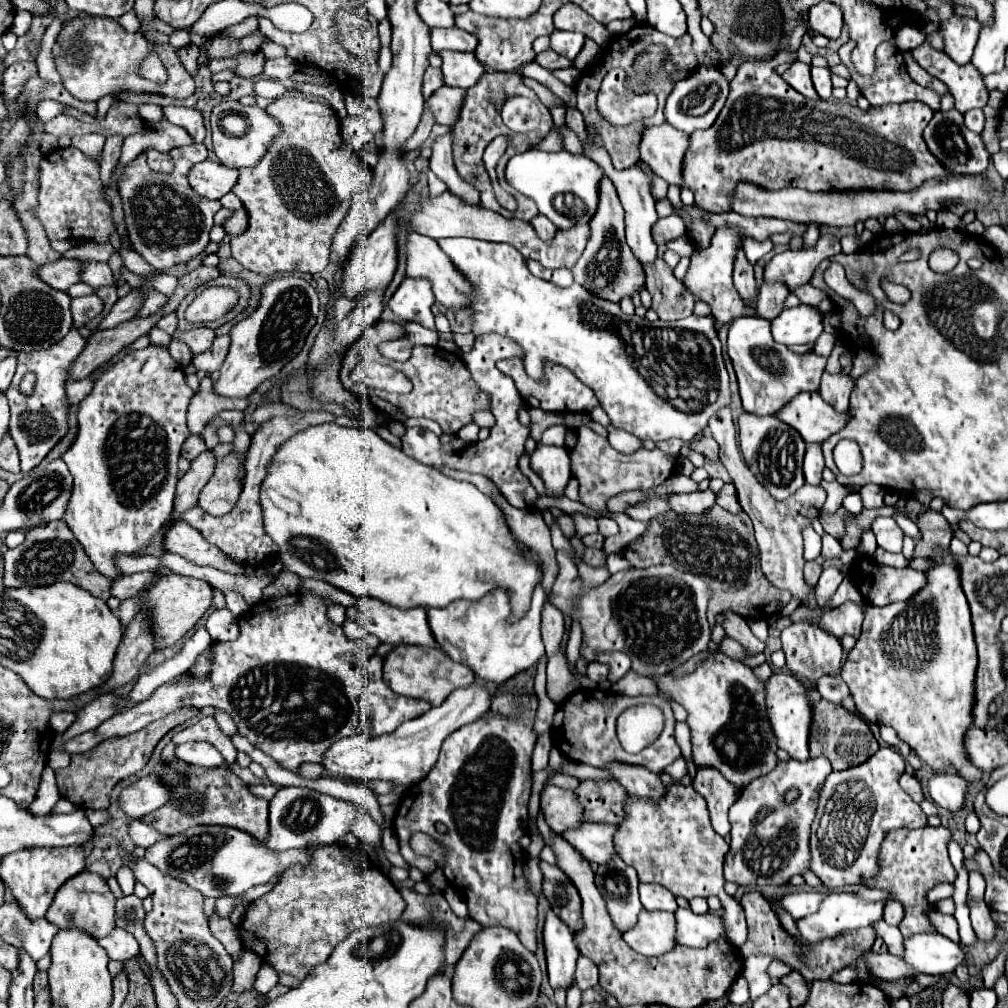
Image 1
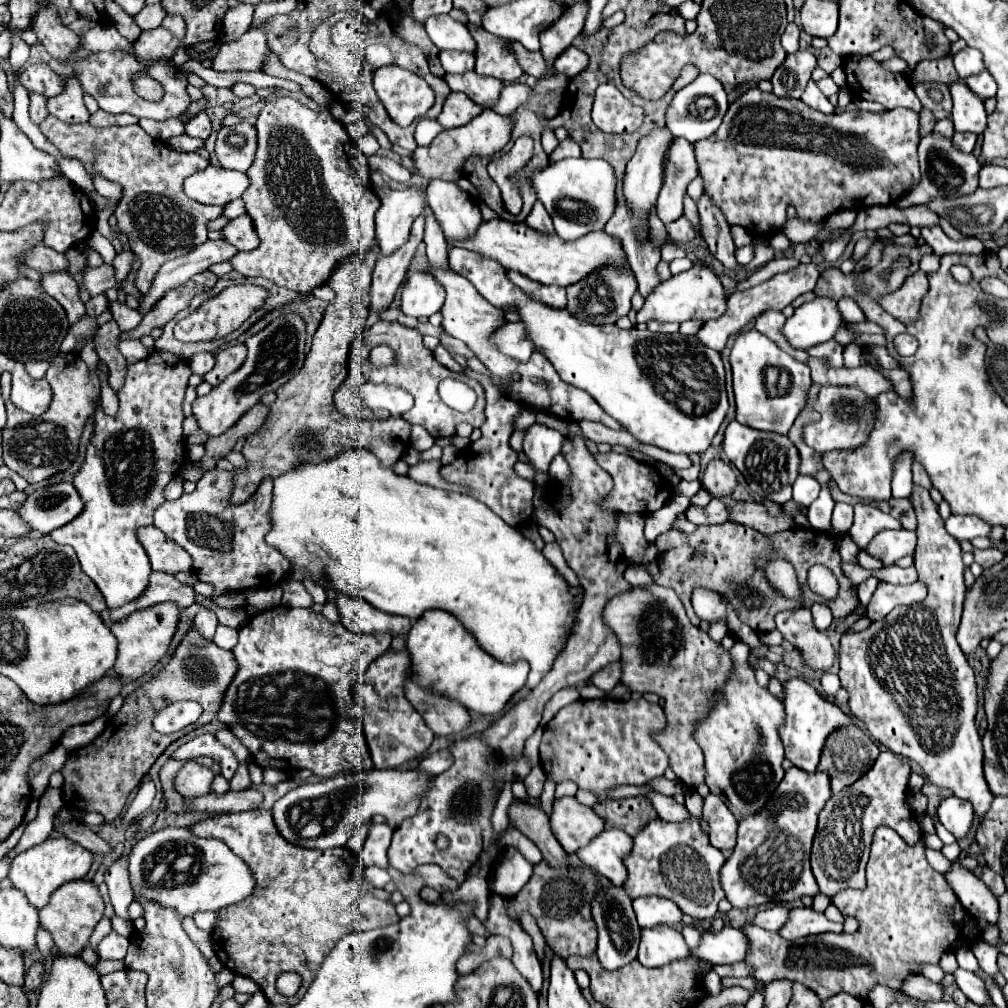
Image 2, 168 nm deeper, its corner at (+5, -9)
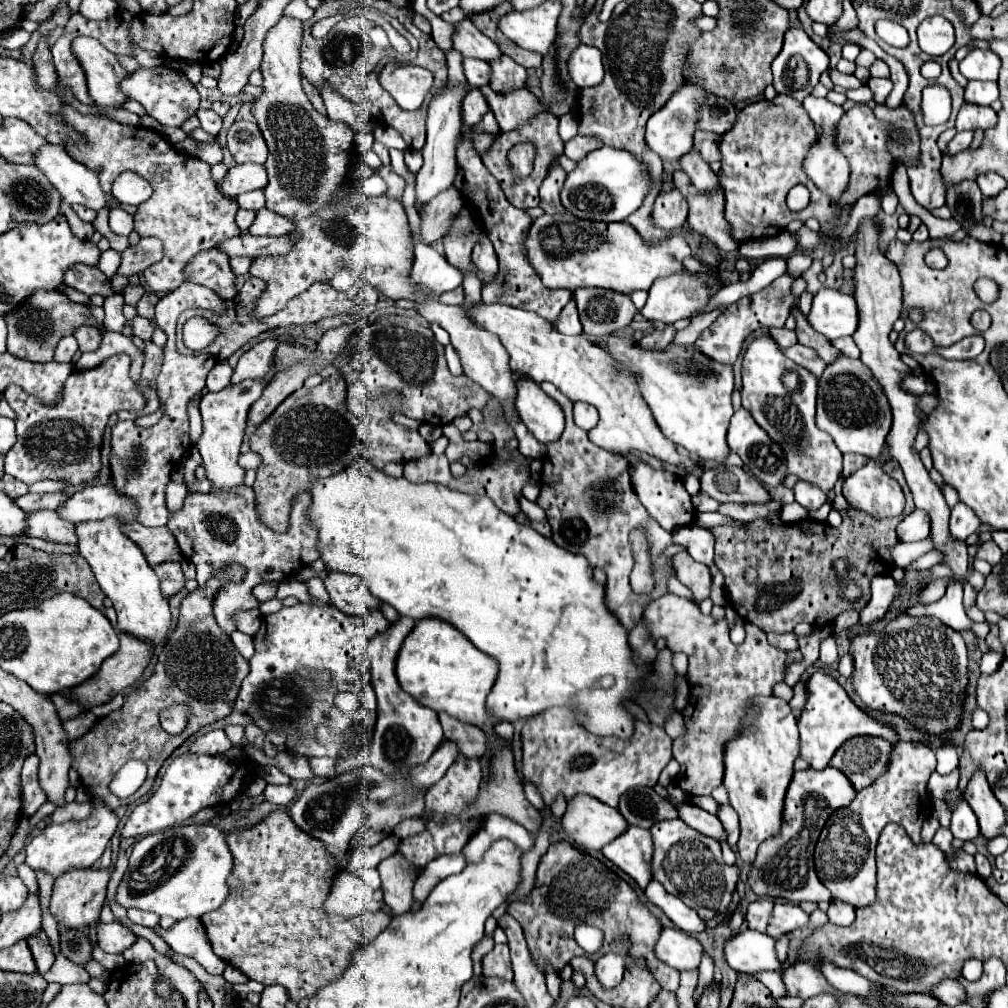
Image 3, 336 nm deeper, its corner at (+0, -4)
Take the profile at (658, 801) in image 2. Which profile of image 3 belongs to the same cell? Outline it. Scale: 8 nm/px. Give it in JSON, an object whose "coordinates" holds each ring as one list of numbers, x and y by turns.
{"coordinates":[[679,805,677,809,679,809,681,819,683,819,689,827,693,827,695,831,705,833,707,837,713,837,713,839,717,839,717,841,721,841,721,839,727,841,725,829,723,829,721,821,717,819,717,815,711,815,711,813,703,811,703,809,697,807,697,805]]}

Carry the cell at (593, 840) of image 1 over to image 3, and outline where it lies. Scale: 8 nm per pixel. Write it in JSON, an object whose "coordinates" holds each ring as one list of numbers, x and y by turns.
{"coordinates":[[629,827,621,837,605,845,601,851,609,861,631,875,641,889,649,885,653,855,653,839,649,835,649,829]]}

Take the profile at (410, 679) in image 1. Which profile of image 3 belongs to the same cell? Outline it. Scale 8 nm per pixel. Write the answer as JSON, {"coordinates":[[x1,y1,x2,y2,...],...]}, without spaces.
{"coordinates":[[439,713,439,721,443,725,445,739,453,739,459,743,461,755,473,755,473,759,481,759,487,751,487,737,485,733,469,723,461,723,459,719]]}

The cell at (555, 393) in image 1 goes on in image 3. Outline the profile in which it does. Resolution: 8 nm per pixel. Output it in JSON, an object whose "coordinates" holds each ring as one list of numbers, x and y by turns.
{"coordinates":[[495,303,495,305,479,305,475,309,469,307,469,313,479,327,499,337,499,341,505,345,505,349,511,355,513,371,521,371,537,383,541,381,553,383,573,403,585,401,597,407,599,425,588,432,588,437,593,443,613,453,629,455,631,451,641,451,659,461,681,467,685,475,695,475,697,479,701,477,703,473,701,463,693,457,677,453,675,445,657,427,649,411,649,405,641,399,637,383,633,383,633,377,625,375,625,371,617,371,617,363,613,363,613,357,605,349,593,345,585,335,577,337,561,335,559,331,555,331,555,327,549,321,525,309]]}

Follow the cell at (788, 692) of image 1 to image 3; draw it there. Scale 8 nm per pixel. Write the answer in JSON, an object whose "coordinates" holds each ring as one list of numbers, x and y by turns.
{"coordinates":[[825,673,811,675,807,683,809,699,807,705,801,711,799,717,799,733,801,733,801,757,813,767,813,769,825,769,835,755,835,751,849,739,859,735,871,735,887,739,889,743,897,743,897,731,879,719,869,717,863,709,859,709,847,695,847,691,837,683,835,677]]}

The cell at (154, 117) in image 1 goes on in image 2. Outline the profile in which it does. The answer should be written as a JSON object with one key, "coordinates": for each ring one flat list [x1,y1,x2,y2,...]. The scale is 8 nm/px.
{"coordinates":[[182,134,182,136,172,136,172,138,168,138,168,144,172,144,172,148,174,148,174,150,180,150,180,152,192,152,192,150,204,146,204,140,190,138,190,136]]}

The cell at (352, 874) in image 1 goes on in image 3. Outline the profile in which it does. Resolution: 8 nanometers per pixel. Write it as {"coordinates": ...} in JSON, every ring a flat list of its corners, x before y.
{"coordinates":[[275,811,259,825,229,837,229,849,233,855,233,871,229,877,227,901,217,911,201,917,211,947,217,957,241,969,249,979,263,985,283,985,295,1003,311,997,325,983,337,979,349,965,353,947,369,943,369,939,389,927,391,917,381,911,379,915,359,915,353,919,327,917,323,913,323,901,327,899,335,877,333,857,325,851,323,843,295,827,293,819,283,811]]}

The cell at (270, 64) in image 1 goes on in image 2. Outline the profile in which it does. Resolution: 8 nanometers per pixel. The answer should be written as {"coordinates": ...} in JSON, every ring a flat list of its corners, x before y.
{"coordinates":[[250,30,238,42,224,42,218,56,212,62,216,72,234,72,234,70,262,70,268,58,268,46,264,32]]}

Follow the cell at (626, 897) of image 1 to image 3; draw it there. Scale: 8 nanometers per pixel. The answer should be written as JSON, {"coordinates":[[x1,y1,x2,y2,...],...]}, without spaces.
{"coordinates":[[607,953,605,957,601,957,595,963,595,975,597,975,597,981,601,983,601,987,613,989,615,985,621,983,623,971,625,971,625,959,627,957,623,957,623,955]]}

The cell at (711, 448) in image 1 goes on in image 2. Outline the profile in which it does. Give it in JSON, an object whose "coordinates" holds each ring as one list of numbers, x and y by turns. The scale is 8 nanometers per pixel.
{"coordinates":[[714,458,714,460,706,466,704,478,706,478,706,482,712,480,712,490,708,490,708,492,710,492,710,496,714,496,714,498,730,496,730,494,734,492,736,476,734,476,732,468,730,468,726,462,722,462,720,458]]}

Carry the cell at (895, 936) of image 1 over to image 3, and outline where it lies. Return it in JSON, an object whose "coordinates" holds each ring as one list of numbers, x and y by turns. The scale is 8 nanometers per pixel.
{"coordinates":[[987,959,983,965,983,974,979,981,968,982,959,974,959,983,967,989,969,995,977,995,977,997,985,997,989,995,989,991,993,991,993,987,1003,987,1005,985,1005,965,999,959]]}

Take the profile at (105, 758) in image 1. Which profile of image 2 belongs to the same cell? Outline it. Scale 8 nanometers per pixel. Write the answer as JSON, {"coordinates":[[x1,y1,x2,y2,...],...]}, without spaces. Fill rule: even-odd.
{"coordinates":[[192,628,182,640,182,644,178,646,178,650,174,652,172,660,162,668,162,672,124,698,120,712,108,720,102,736,98,736,88,746,70,752,64,768,60,770,64,776,62,798,66,808,74,812,98,812,106,818,106,822,116,820,124,808,128,794,136,786,140,786,142,776,150,770,150,766,166,750,166,746,178,740,180,736,188,734,190,730,214,720,222,696,236,670,238,664,232,652,218,648,212,640,204,640],[178,700,198,702,204,710,202,716,198,718,198,722,190,724,188,728,176,734,168,734,168,736,158,734,152,726,154,716,162,708]]}

